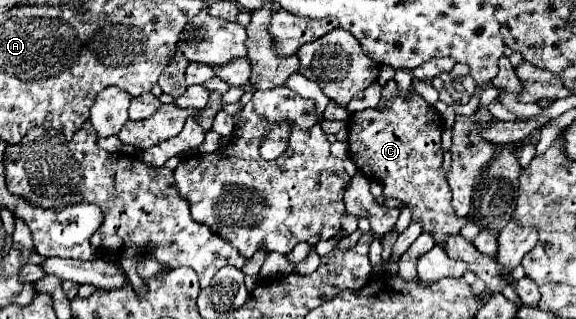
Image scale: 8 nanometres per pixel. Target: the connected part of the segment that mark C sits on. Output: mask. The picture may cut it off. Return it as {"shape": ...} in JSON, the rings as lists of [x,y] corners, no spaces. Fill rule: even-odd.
{"shape":[[[392,80],[384,90],[378,108],[366,108],[360,112],[350,114],[348,118],[348,150],[354,160],[354,164],[360,168],[360,172],[376,180],[384,186],[384,198],[398,198],[412,210],[412,220],[420,220],[422,228],[432,234],[432,238],[442,244],[446,236],[456,236],[464,224],[470,222],[470,218],[458,218],[452,208],[452,192],[446,182],[446,176],[442,174],[442,118],[440,114],[422,98],[422,96],[408,96],[402,98],[396,90],[396,82]]]}

